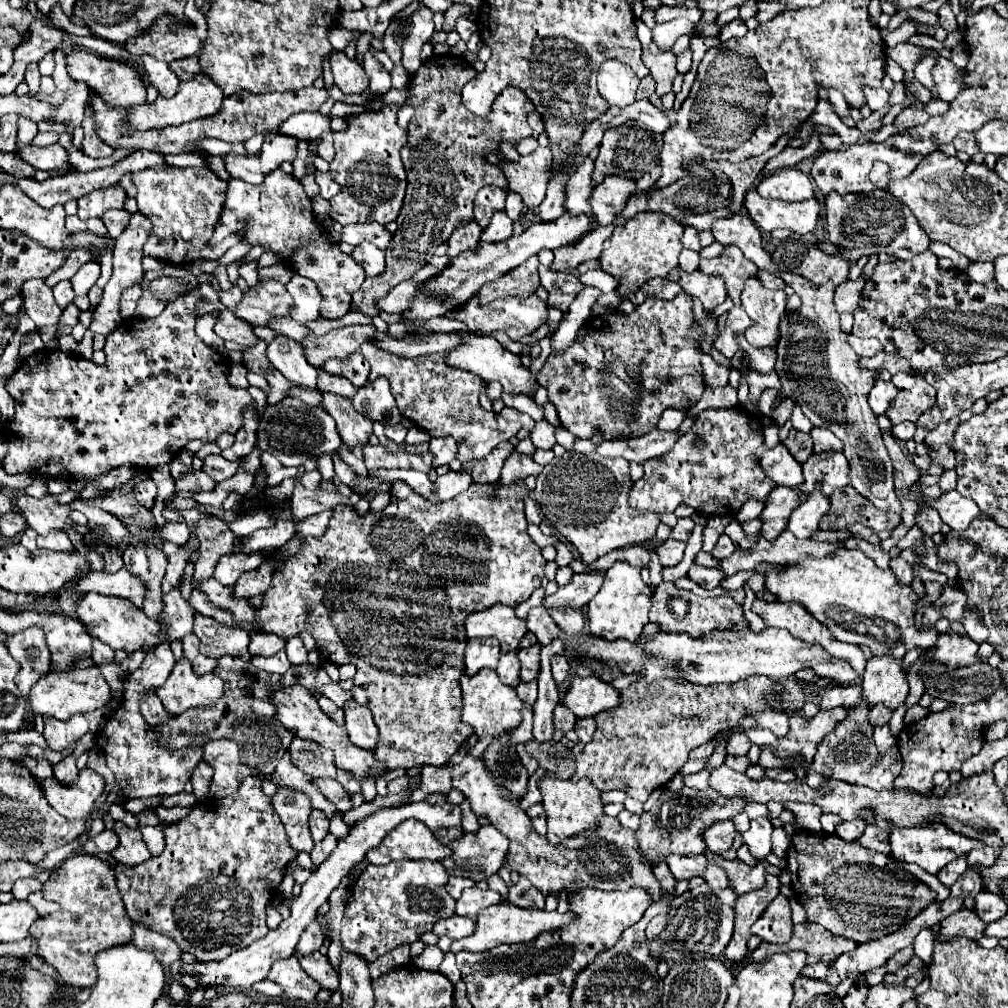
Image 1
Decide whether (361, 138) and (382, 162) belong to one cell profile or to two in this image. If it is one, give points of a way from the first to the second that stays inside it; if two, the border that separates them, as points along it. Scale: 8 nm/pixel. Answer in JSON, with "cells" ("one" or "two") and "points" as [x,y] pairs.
{"cells":"one","points":[[376,150]]}

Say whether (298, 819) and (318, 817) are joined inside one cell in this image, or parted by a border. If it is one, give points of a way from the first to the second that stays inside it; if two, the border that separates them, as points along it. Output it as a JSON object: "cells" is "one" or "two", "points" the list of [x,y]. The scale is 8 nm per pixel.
{"cells":"two","points":[[313,809],[312,814],[310,814],[309,827],[315,844]]}

